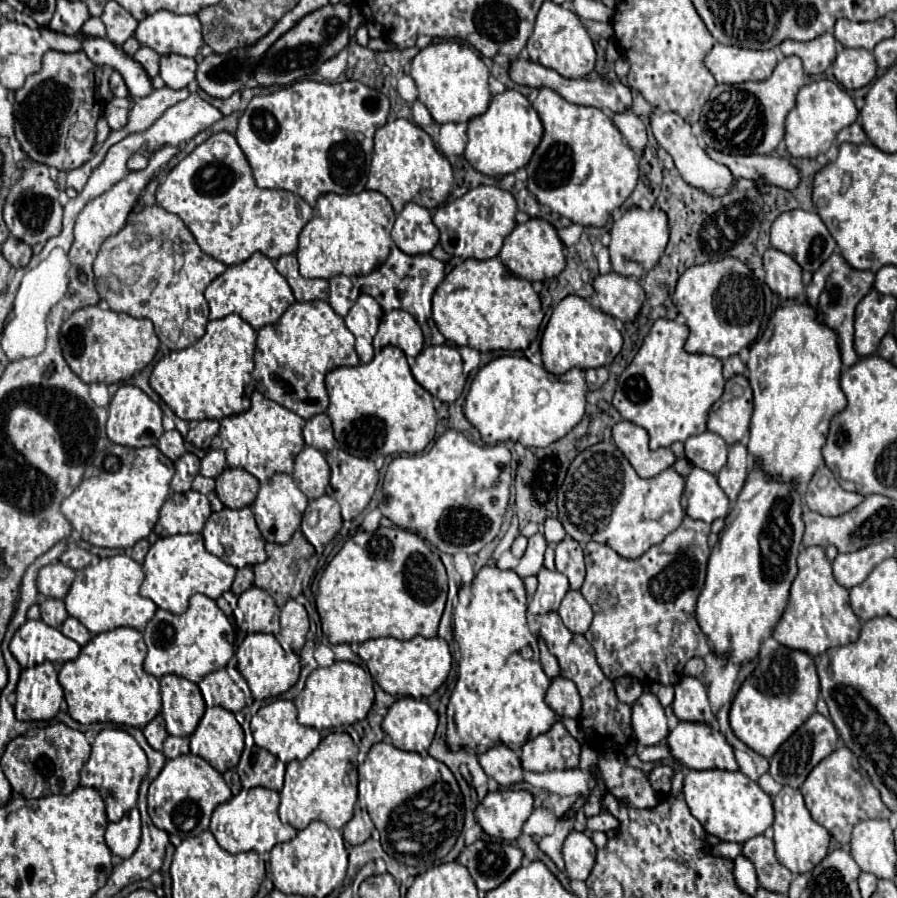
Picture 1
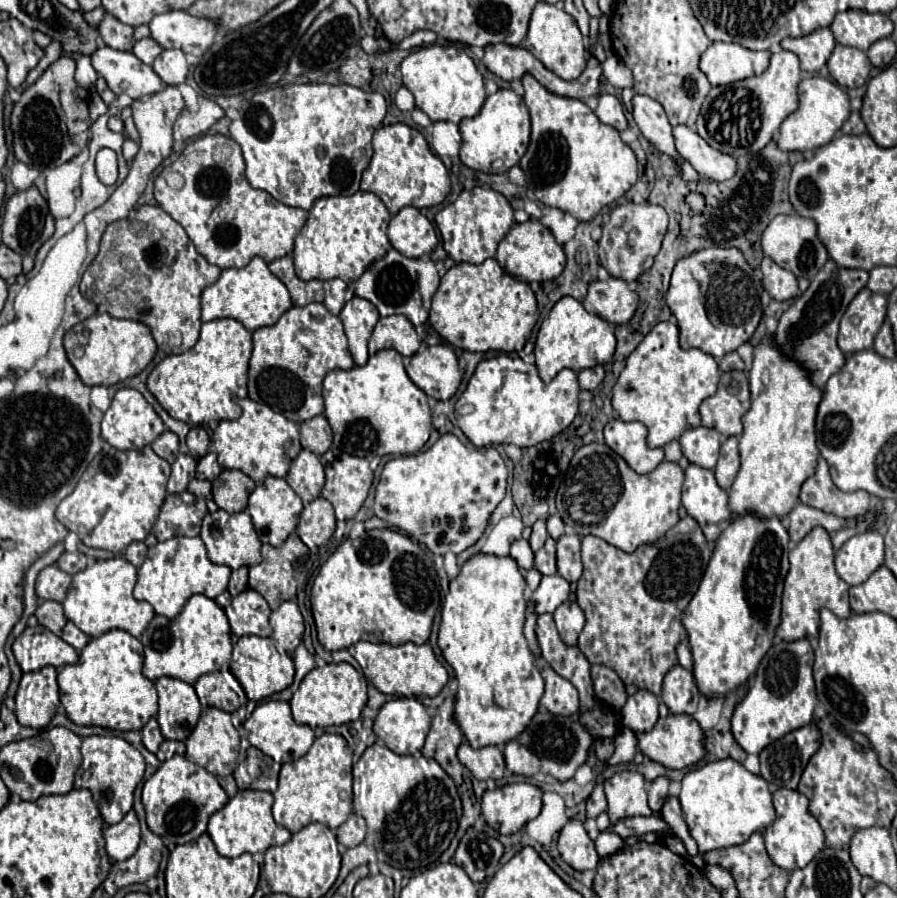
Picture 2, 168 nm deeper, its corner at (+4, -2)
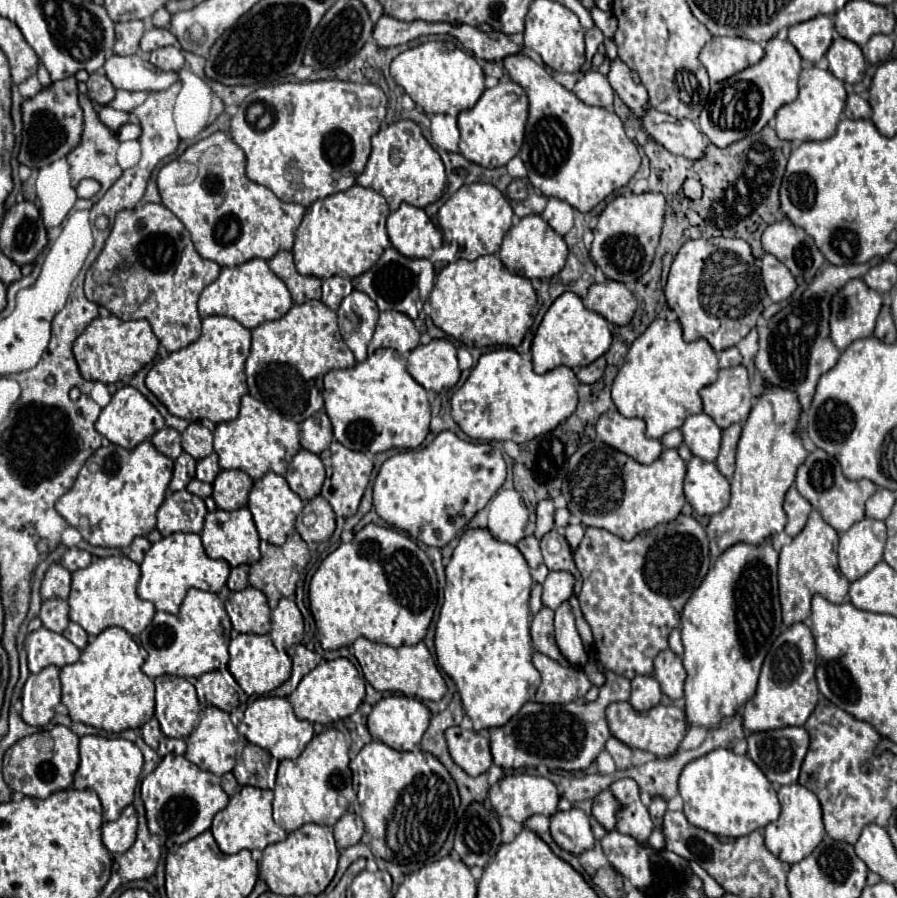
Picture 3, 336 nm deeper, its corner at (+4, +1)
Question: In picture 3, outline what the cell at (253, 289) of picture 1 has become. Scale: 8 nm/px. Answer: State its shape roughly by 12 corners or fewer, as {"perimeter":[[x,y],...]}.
{"perimeter":[[263,258],[221,268],[199,296],[199,316],[245,328],[293,306]]}

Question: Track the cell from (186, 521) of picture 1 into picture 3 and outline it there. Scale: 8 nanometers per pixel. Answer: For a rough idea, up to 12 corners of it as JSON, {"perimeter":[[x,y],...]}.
{"perimeter":[[167,492],[159,512],[161,536],[199,532],[205,502],[187,492]]}

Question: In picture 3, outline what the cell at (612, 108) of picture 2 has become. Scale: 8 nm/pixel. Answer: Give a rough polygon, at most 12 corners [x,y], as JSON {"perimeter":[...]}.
{"perimeter":[[597,70],[573,88],[589,106],[613,110],[613,88]]}

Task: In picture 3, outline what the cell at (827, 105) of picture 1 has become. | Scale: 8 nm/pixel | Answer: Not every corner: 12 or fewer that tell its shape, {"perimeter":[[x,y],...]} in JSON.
{"perimeter":[[807,66],[797,100],[779,108],[781,140],[831,138],[847,90],[829,70]]}

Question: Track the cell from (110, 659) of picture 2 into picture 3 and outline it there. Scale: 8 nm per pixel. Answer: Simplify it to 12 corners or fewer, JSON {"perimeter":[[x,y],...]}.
{"perimeter":[[123,628],[61,668],[73,722],[117,734],[153,718],[147,654]]}

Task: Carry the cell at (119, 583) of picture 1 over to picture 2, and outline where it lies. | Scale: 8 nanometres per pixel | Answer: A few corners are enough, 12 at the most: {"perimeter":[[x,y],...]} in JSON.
{"perimeter":[[115,557],[73,575],[63,610],[89,637],[141,637],[155,611]]}

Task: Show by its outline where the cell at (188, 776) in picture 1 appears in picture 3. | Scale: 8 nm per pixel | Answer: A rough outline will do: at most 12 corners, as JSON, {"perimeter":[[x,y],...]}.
{"perimeter":[[167,754],[141,782],[149,832],[185,844],[229,802],[217,774]]}

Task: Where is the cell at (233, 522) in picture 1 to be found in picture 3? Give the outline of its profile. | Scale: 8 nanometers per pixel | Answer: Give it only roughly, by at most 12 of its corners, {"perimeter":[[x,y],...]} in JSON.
{"perimeter":[[247,508],[215,510],[201,530],[209,558],[233,568],[259,560]]}

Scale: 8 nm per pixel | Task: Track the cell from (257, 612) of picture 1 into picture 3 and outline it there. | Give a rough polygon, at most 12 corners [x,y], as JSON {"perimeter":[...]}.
{"perimeter":[[261,590],[229,596],[235,632],[267,634],[271,610]]}

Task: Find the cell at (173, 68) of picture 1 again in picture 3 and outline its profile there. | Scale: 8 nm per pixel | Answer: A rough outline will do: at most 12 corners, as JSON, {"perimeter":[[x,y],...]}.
{"perimeter":[[177,46],[153,50],[149,62],[165,72],[185,66]]}

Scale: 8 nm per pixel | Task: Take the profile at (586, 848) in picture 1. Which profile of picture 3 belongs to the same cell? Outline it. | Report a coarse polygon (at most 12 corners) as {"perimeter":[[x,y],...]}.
{"perimeter":[[579,808],[551,816],[551,836],[575,856],[595,846]]}

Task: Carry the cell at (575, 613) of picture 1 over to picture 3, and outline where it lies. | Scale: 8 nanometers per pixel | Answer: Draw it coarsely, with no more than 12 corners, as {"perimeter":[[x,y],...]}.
{"perimeter":[[569,602],[555,610],[555,640],[573,668],[587,664]]}

